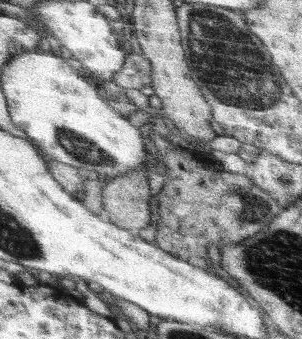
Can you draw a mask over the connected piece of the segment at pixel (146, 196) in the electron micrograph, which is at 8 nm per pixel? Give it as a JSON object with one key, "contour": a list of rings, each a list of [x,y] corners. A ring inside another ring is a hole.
{"contour":[[[145,170],[125,172],[103,188],[103,206],[110,219],[136,232],[151,223],[151,199]]]}

